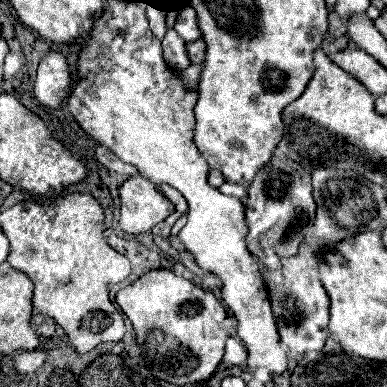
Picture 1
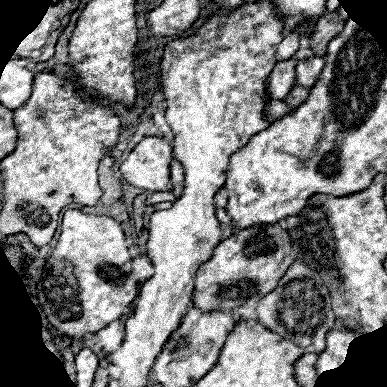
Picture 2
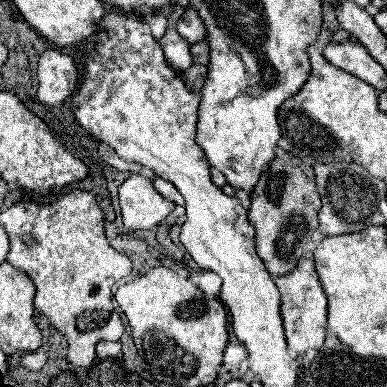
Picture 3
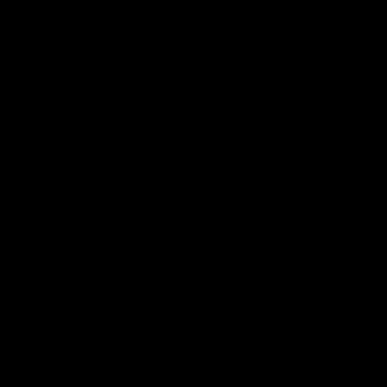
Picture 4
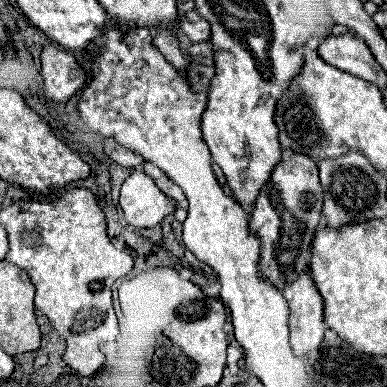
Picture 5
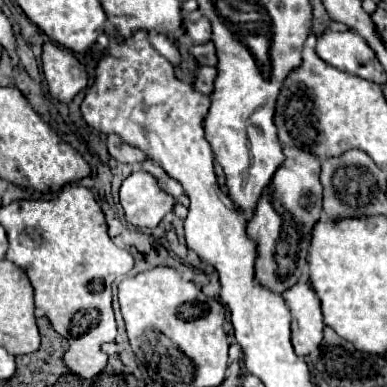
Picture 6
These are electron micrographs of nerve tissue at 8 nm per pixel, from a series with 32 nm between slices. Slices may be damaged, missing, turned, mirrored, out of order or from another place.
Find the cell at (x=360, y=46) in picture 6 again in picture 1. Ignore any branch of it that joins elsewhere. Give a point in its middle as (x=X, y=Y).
(x=364, y=68)

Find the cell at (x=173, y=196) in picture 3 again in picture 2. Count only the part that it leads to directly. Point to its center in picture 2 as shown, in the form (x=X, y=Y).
(x=177, y=174)

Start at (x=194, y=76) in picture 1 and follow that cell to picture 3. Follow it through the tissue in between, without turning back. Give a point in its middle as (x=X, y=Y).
(x=195, y=76)

